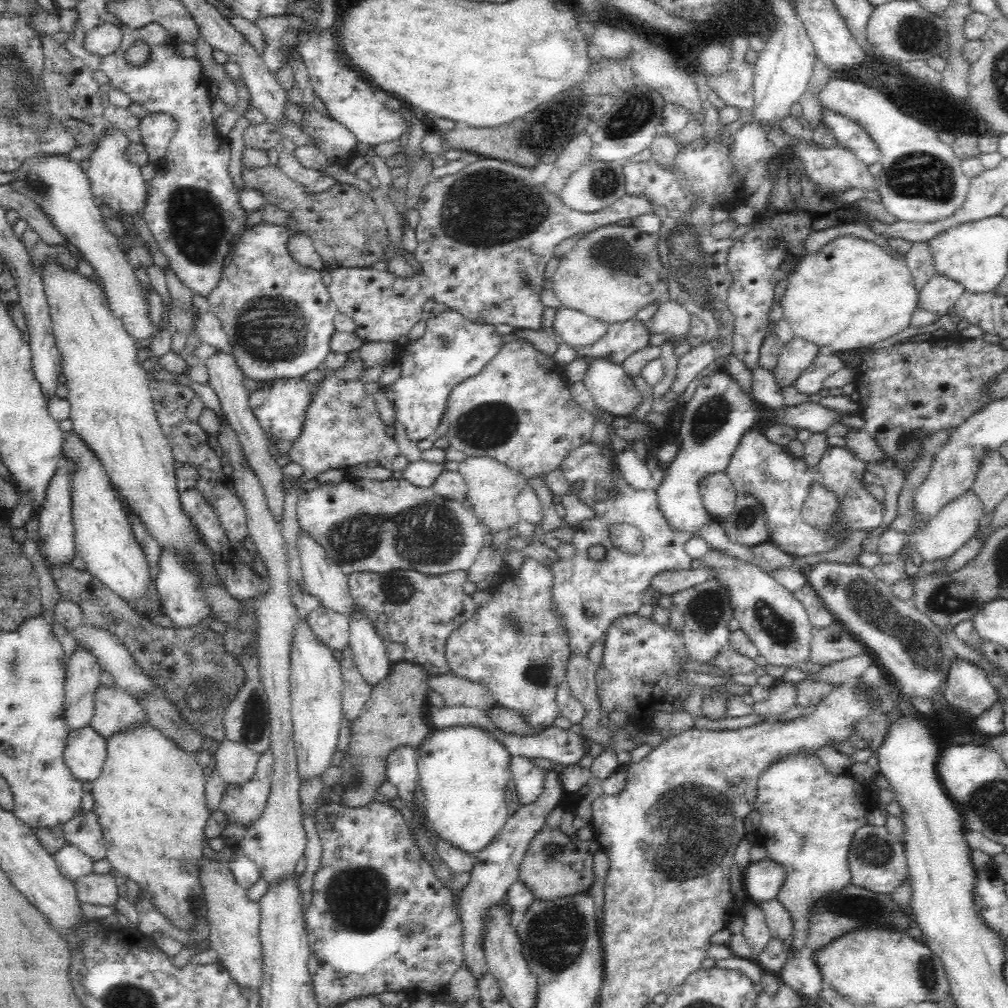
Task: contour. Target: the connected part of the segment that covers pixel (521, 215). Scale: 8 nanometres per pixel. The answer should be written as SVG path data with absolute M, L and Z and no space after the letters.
M482 158L454 174L433 178L422 190L415 206L420 220L415 228L417 248L413 255L420 264L420 272L414 271L410 276L401 277L388 270L378 271L371 266L329 270L331 282L327 289L337 312L347 314L354 320L354 332L364 343L386 341L397 344L397 339L408 334L420 320L422 305L427 300L442 302L472 322L510 324L514 329L542 329L542 312L545 307L540 301L540 294L545 279L544 270L548 261L554 257L556 245L579 232L592 231L624 218L633 219L652 209L647 198L626 193L598 212L578 212L556 198L541 182L536 182L528 168L496 158Z

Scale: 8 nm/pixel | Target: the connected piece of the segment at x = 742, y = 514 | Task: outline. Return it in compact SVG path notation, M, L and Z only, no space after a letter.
M738 493L735 508L720 520L726 536L742 546L756 546L770 542L770 530L766 525L766 513L754 497Z

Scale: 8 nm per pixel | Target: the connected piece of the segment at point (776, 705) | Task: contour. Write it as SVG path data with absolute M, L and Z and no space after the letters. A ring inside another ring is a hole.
M777 680L770 688L768 698L764 702L755 702L752 713L761 714L767 720L776 721L792 706L796 705L796 683Z

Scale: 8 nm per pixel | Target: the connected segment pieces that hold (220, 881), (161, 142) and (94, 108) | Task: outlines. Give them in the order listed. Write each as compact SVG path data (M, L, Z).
M204 855L197 860L202 896L206 905L205 917L209 922L210 948L218 953L222 964L232 979L247 990L260 992L262 978L262 943L260 943L260 905L246 896L236 882L228 864L222 860L210 859Z
M147 113L140 118L141 143L149 156L149 162L156 164L166 154L167 145L176 132L178 121L163 113Z
M36 33L44 55L42 87L47 93L50 112L76 137L76 147L88 144L106 126L104 110L106 97L100 93L100 84L94 79L94 70L83 60L68 53L64 44L55 42L51 35Z

